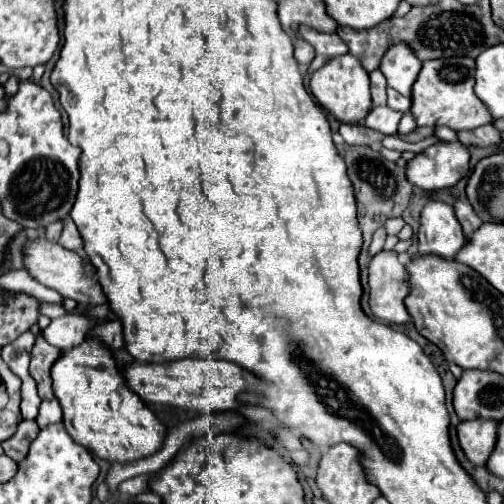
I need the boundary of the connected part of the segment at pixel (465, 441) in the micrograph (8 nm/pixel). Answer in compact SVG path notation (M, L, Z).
M472 419L458 425L458 443L470 463L484 465L488 461L496 443L496 427L498 423L488 419Z

